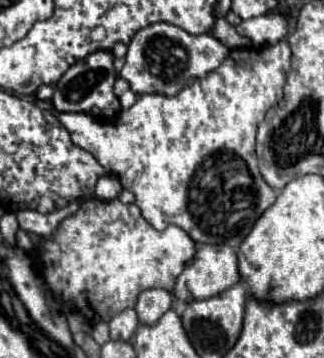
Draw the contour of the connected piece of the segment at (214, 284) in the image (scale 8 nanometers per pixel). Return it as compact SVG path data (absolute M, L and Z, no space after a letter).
M199 245L191 263L183 269L175 283L175 297L181 301L199 301L219 295L241 279L237 271L237 253L229 245Z

